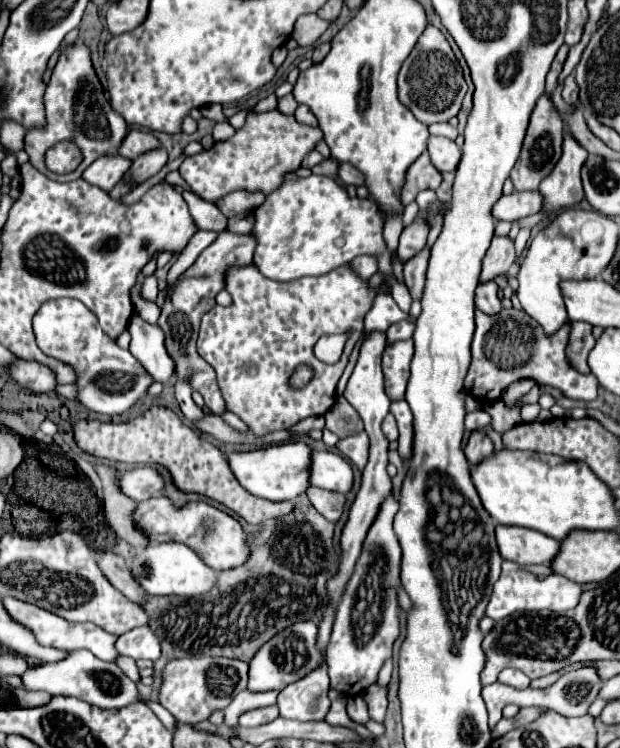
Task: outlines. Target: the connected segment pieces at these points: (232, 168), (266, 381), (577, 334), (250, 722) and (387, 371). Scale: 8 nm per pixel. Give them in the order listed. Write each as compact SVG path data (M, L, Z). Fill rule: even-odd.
M278 109L266 113L248 113L242 129L234 137L214 143L210 149L204 149L188 157L180 165L180 175L192 187L192 191L204 201L216 203L232 191L262 191L270 195L284 181L284 175L294 173L302 167L304 157L316 149L322 141L322 129L298 123L292 115L284 115Z
M250 263L228 269L226 291L232 295L232 305L214 307L202 317L198 353L218 375L218 387L228 409L220 417L236 430L250 429L256 437L264 437L280 429L290 429L306 417L324 415L332 407L328 399L334 401L336 383L364 333L362 321L366 311L372 309L376 295L386 293L386 285L368 287L368 281L360 279L350 265L332 269L322 277L280 283L264 277ZM348 329L352 329L352 335L346 341L340 361L334 365L318 361L314 355L316 341L322 335L346 333ZM298 365L308 365L314 371L306 387L290 385L290 377Z
M576 321L572 323L572 331L570 331L570 343L568 343L568 357L570 357L570 363L582 371L582 373L588 373L588 363L586 363L586 357L590 353L590 349L594 347L594 337L592 337L592 325L586 325L582 321Z
M272 705L272 707L260 707L260 709L254 709L254 711L246 711L240 717L240 725L242 727L258 727L258 725L274 721L276 717L278 717L278 707L276 705Z
M396 341L388 345L384 351L384 357L382 357L384 385L386 385L386 395L392 401L404 399L406 383L410 377L412 353L414 353L412 341Z

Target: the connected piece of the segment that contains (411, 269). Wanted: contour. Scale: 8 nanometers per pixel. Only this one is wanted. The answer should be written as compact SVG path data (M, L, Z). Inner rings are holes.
M426 245L410 261L404 263L404 281L406 281L406 287L410 289L414 299L422 297L424 279L426 279L424 273L426 273L426 265L428 265L428 251L430 251L430 247Z

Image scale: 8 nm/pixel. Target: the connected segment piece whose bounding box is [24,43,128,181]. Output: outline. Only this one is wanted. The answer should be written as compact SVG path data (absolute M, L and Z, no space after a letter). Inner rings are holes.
M72 45L68 47L56 67L54 67L54 73L48 81L48 87L46 87L46 93L44 93L44 105L46 105L46 121L48 125L44 129L30 129L26 133L26 153L30 157L30 163L40 171L44 173L48 179L54 179L54 181L74 181L82 175L82 171L92 163L96 161L98 157L102 155L116 155L124 137L126 137L126 131L128 131L128 125L126 121L110 107L106 95L104 95L104 89L92 69L92 61L90 61L90 51L88 47L84 45ZM60 141L74 141L84 159L82 163L78 165L76 171L72 173L64 173L64 175L58 175L58 173L52 173L46 163L44 163L44 155L50 147L54 147L56 143Z

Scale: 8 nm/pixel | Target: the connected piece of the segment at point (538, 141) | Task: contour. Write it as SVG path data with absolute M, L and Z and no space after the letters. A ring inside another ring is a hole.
M544 93L538 99L538 103L530 115L530 125L528 125L522 153L510 173L510 179L518 191L538 189L538 185L546 177L546 173L550 173L554 169L554 165L558 163L558 159L562 155L562 135L564 135L564 121L552 103L552 97L548 93Z

